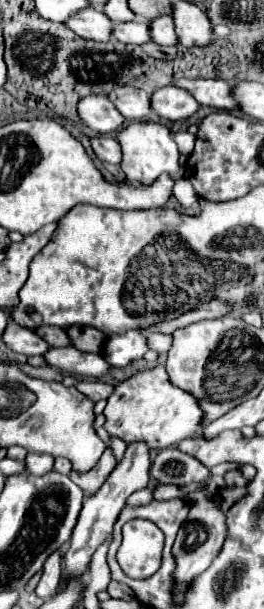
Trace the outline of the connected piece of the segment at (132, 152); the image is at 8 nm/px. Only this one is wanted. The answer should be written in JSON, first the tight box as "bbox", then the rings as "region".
{"bbox":[116,121,184,183],"region":[[[138,121],[130,123],[122,131],[116,133],[116,141],[122,147],[122,171],[126,179],[130,181],[140,181],[140,183],[150,183],[154,181],[160,173],[170,173],[172,177],[182,177],[184,167],[178,163],[178,147],[170,135],[170,129],[162,123],[154,121]]]}

